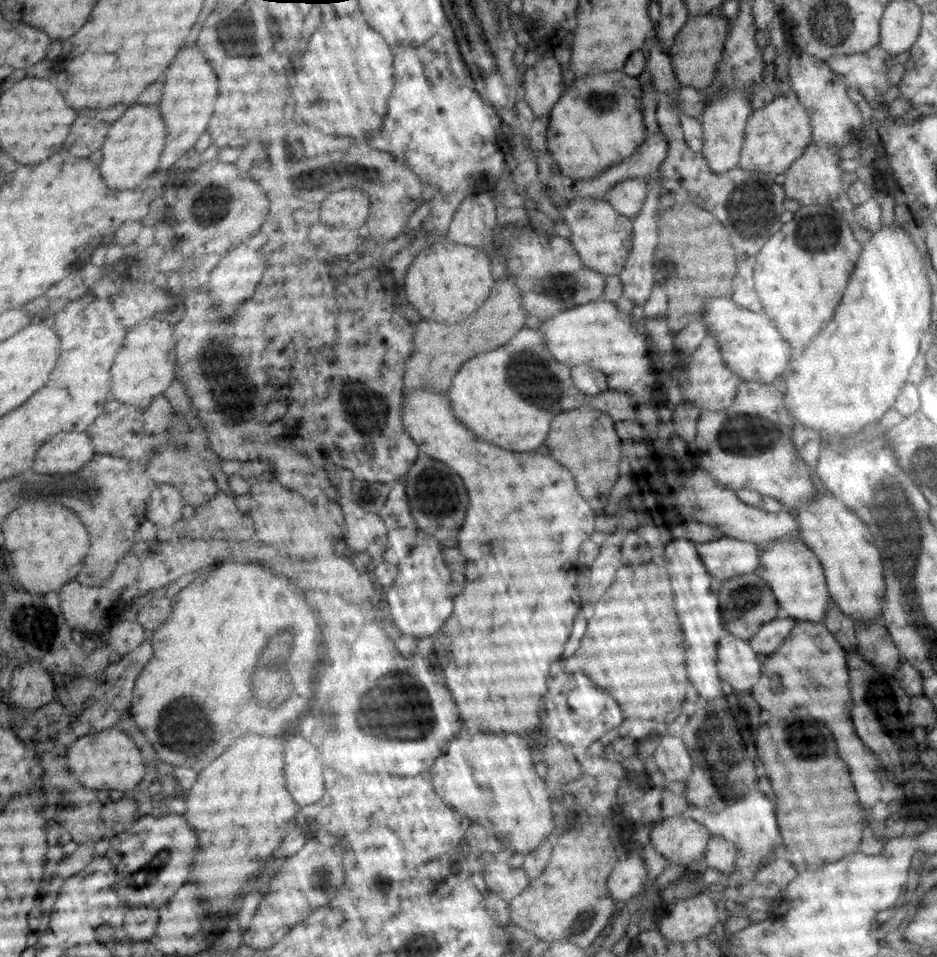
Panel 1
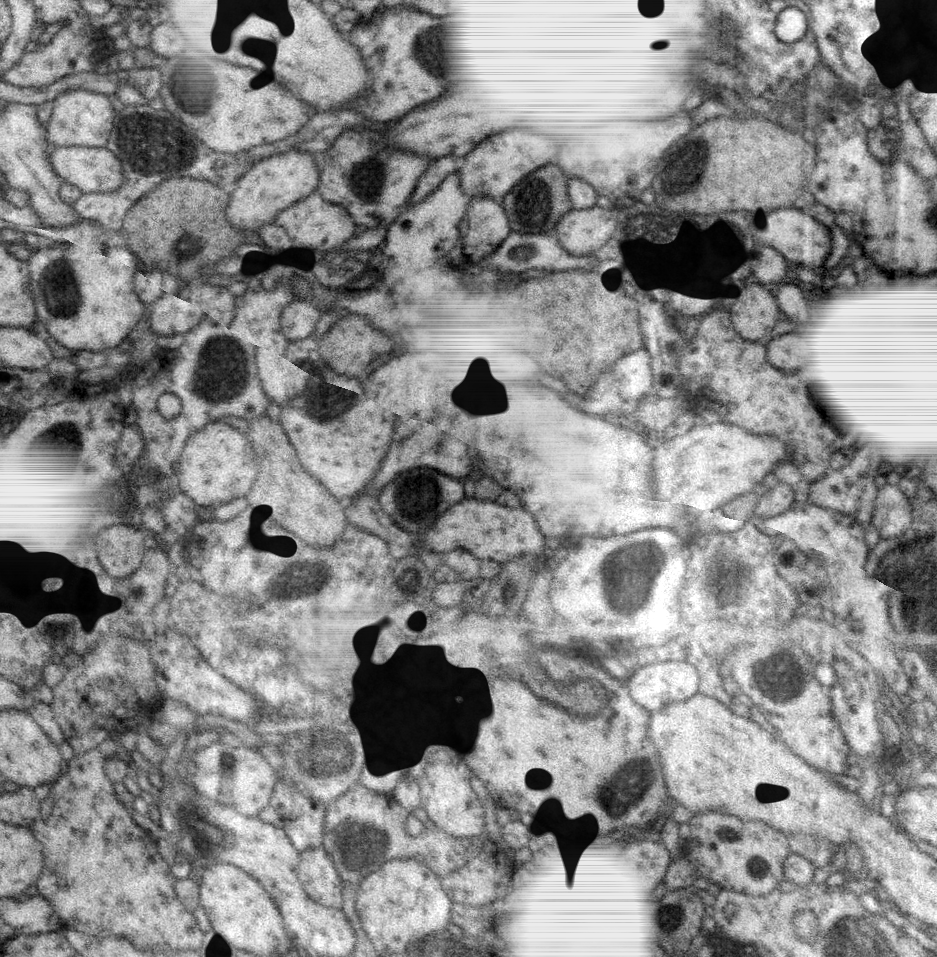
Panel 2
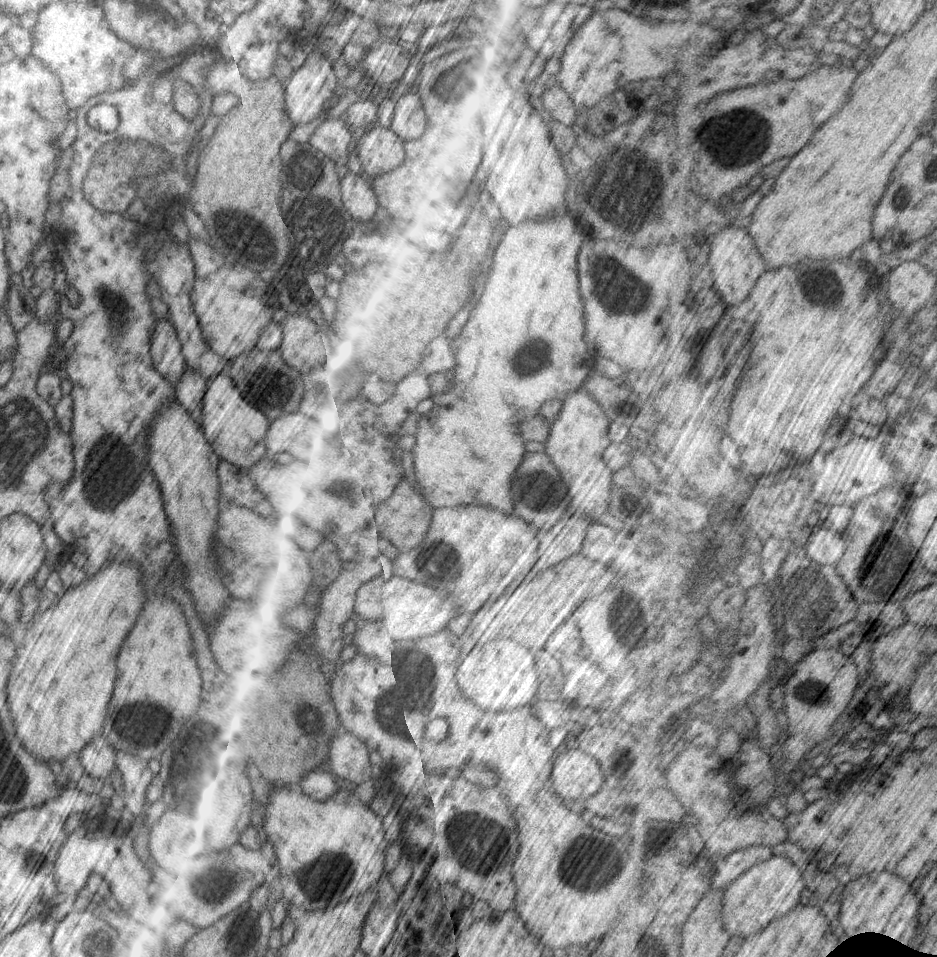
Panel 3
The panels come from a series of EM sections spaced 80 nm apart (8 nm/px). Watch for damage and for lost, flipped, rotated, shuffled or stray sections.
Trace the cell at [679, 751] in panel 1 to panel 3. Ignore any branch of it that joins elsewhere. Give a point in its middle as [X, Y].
[360, 201]

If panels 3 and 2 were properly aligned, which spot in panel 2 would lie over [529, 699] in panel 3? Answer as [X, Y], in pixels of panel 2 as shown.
[197, 496]

